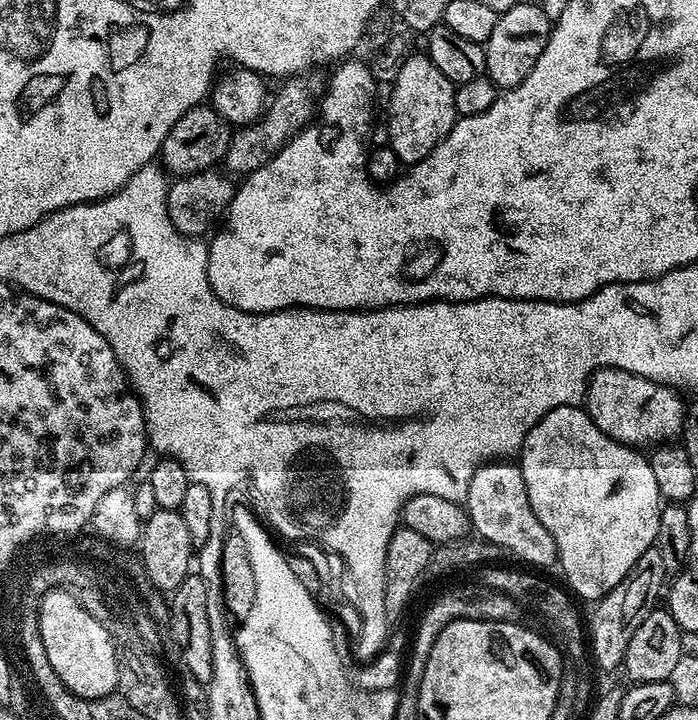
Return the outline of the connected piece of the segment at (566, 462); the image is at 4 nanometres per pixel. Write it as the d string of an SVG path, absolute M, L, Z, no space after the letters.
M567 404L547 412L533 426L530 434L526 434L524 445L521 446L518 453L522 478L526 478L526 490L530 494L530 506L534 506L534 514L538 514L538 522L542 522L542 526L546 526L546 530L550 530L550 534L554 538L558 553L558 568L564 571L564 576L568 579L569 585L567 584L567 587L577 597L580 595L582 599L589 600L589 602L600 600L610 590L614 590L614 586L618 586L618 582L622 582L622 578L626 578L626 574L630 574L634 562L638 562L638 558L642 558L642 554L646 554L646 550L656 543L662 497L658 490L658 482L654 482L654 470L648 464L648 456L640 452L643 451L627 444L620 444L614 438L607 436L602 430L598 430L598 426L588 417L588 413L583 407Z

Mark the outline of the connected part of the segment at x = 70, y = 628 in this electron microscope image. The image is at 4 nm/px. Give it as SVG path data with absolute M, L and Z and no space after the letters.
M63 590L47 591L40 599L38 629L50 666L75 696L97 700L118 688L118 666L112 635L73 596Z

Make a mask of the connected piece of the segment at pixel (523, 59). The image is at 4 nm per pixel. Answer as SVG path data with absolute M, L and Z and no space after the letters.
M517 2L510 10L499 13L490 38L485 42L486 74L495 82L497 89L507 90L518 86L534 70L542 50L546 50L548 38L552 34L554 22L541 8L539 3L524 4Z

